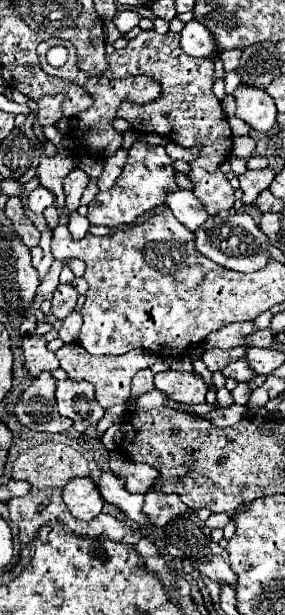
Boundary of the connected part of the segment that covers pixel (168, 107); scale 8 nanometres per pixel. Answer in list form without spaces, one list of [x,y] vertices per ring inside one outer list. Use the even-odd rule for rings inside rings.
[[[148,30],[132,38],[126,48],[114,50],[108,56],[106,76],[128,78],[138,74],[156,76],[158,82],[162,82],[162,98],[158,98],[156,104],[146,106],[124,104],[118,110],[118,118],[128,120],[134,132],[156,132],[162,138],[186,148],[200,142],[200,158],[190,162],[192,170],[188,174],[188,178],[194,182],[194,196],[204,202],[206,210],[212,216],[220,210],[230,210],[234,206],[234,188],[220,172],[220,164],[232,154],[232,132],[226,114],[222,112],[220,100],[212,92],[216,80],[214,62],[206,58],[190,58],[186,52],[182,52],[180,34],[158,34],[154,30]]]

